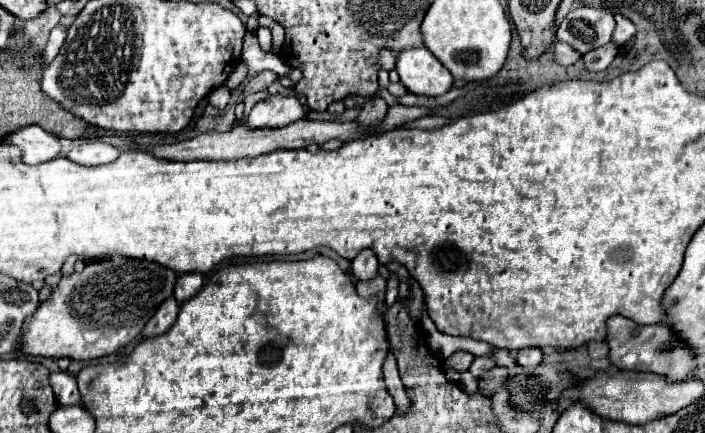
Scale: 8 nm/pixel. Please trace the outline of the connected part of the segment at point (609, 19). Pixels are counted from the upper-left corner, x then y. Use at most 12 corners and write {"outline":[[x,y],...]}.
{"outline":[[596,7],[570,11],[558,41],[580,55],[602,47],[614,15]]}

